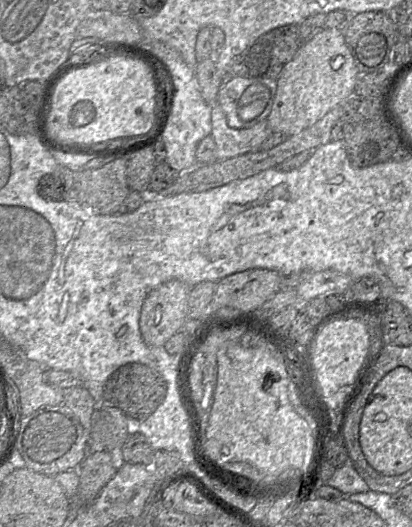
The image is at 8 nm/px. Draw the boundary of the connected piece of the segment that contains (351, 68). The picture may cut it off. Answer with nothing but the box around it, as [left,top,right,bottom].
[266,29,359,136]

